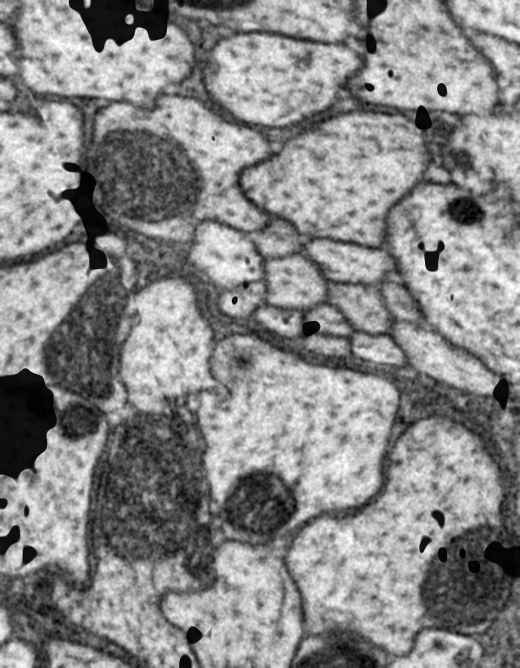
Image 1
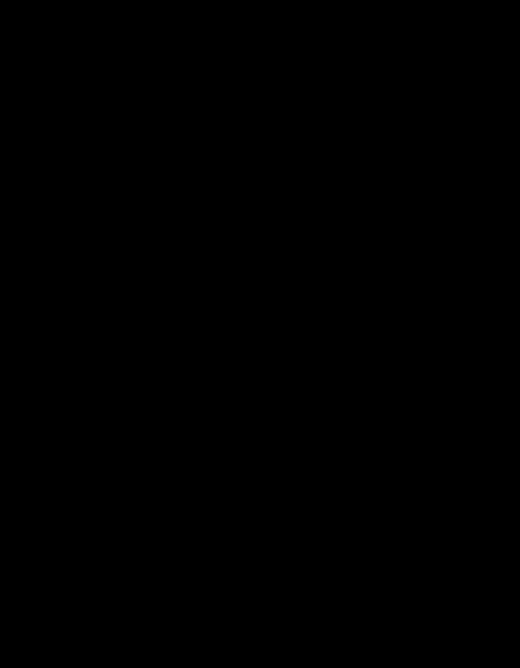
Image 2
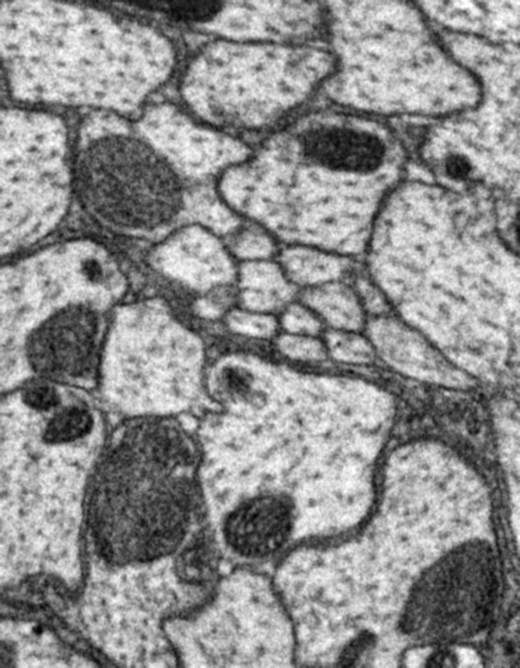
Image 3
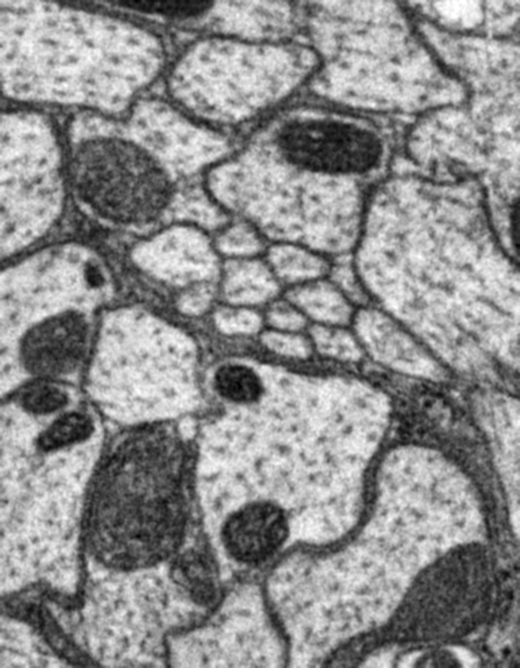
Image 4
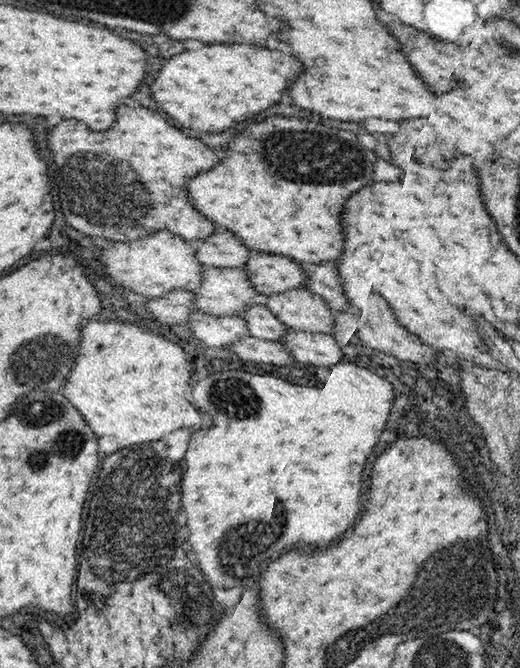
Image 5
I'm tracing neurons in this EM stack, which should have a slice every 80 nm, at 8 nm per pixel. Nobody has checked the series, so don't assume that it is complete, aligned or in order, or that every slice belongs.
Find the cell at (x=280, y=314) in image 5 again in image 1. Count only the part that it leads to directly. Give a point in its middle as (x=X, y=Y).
(x=363, y=306)

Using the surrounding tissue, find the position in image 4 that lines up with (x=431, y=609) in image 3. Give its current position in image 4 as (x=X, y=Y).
(x=431, y=609)

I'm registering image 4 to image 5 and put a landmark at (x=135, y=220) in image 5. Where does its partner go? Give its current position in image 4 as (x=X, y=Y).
(x=140, y=208)

